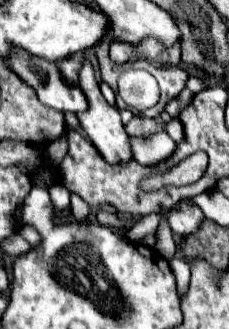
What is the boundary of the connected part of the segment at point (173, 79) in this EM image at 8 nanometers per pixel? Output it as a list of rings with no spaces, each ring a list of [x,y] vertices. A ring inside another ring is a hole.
[[[156,66],[151,73],[156,80],[159,80],[158,83],[162,93],[160,94],[158,104],[154,108],[150,108],[148,114],[152,112],[152,116],[158,116],[164,110],[166,102],[176,98],[184,90],[190,74],[182,66],[174,66],[174,68],[172,66]]]

